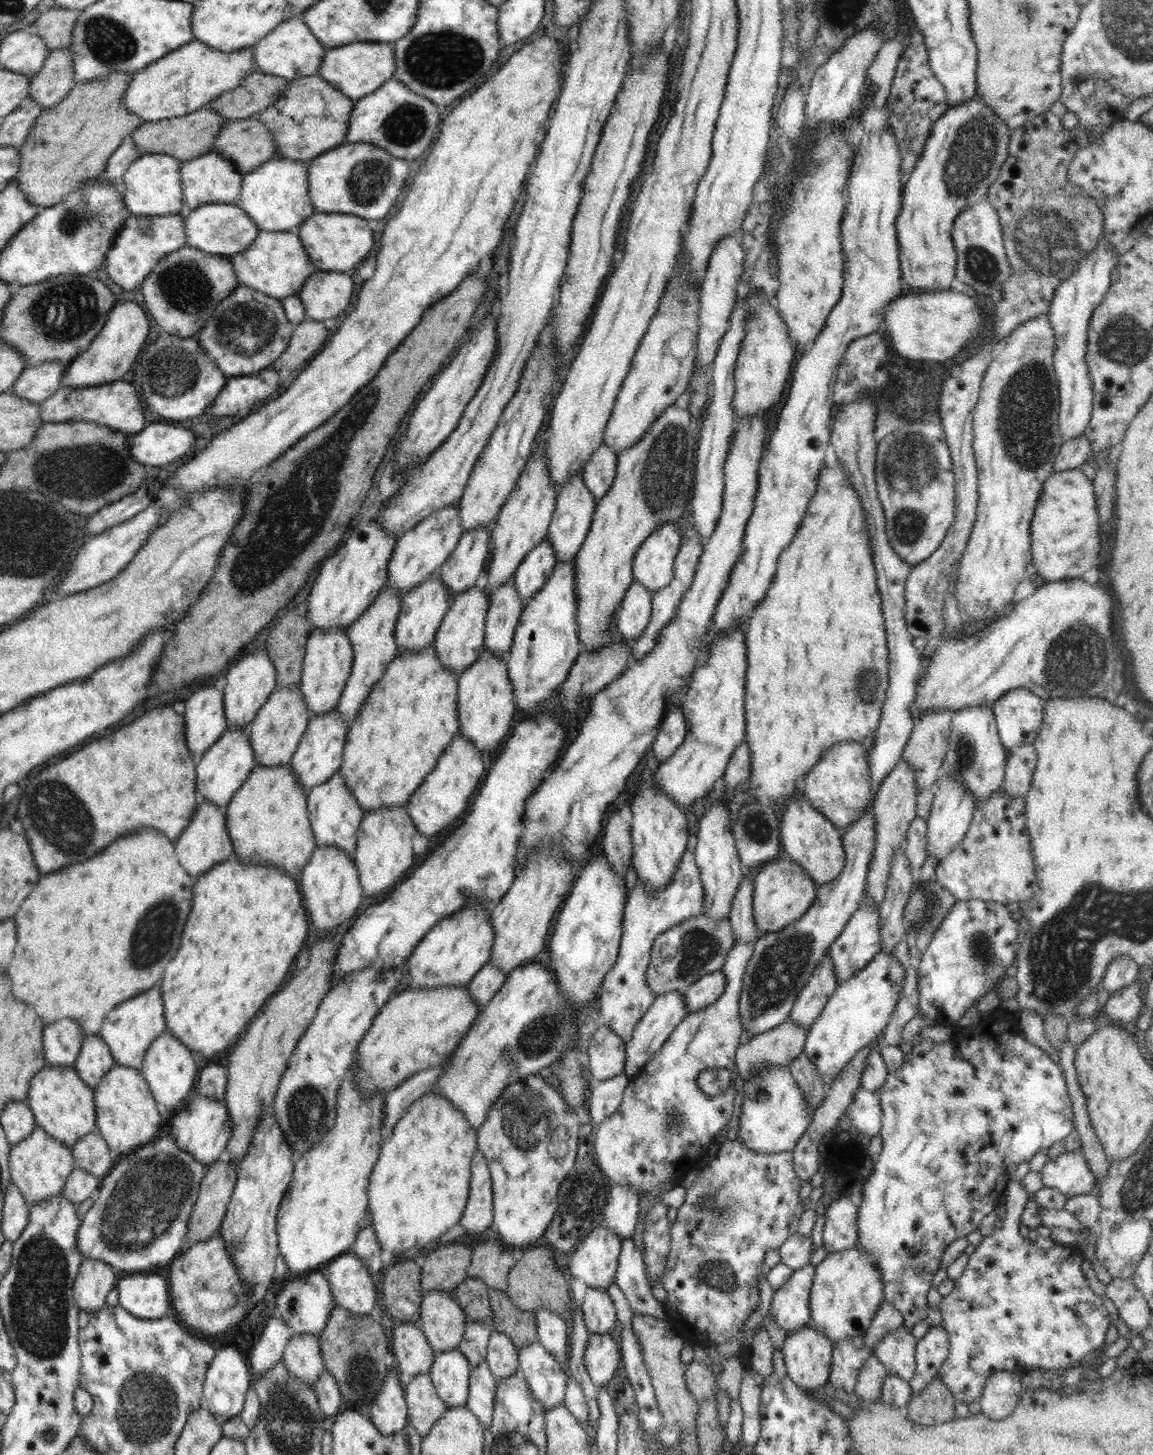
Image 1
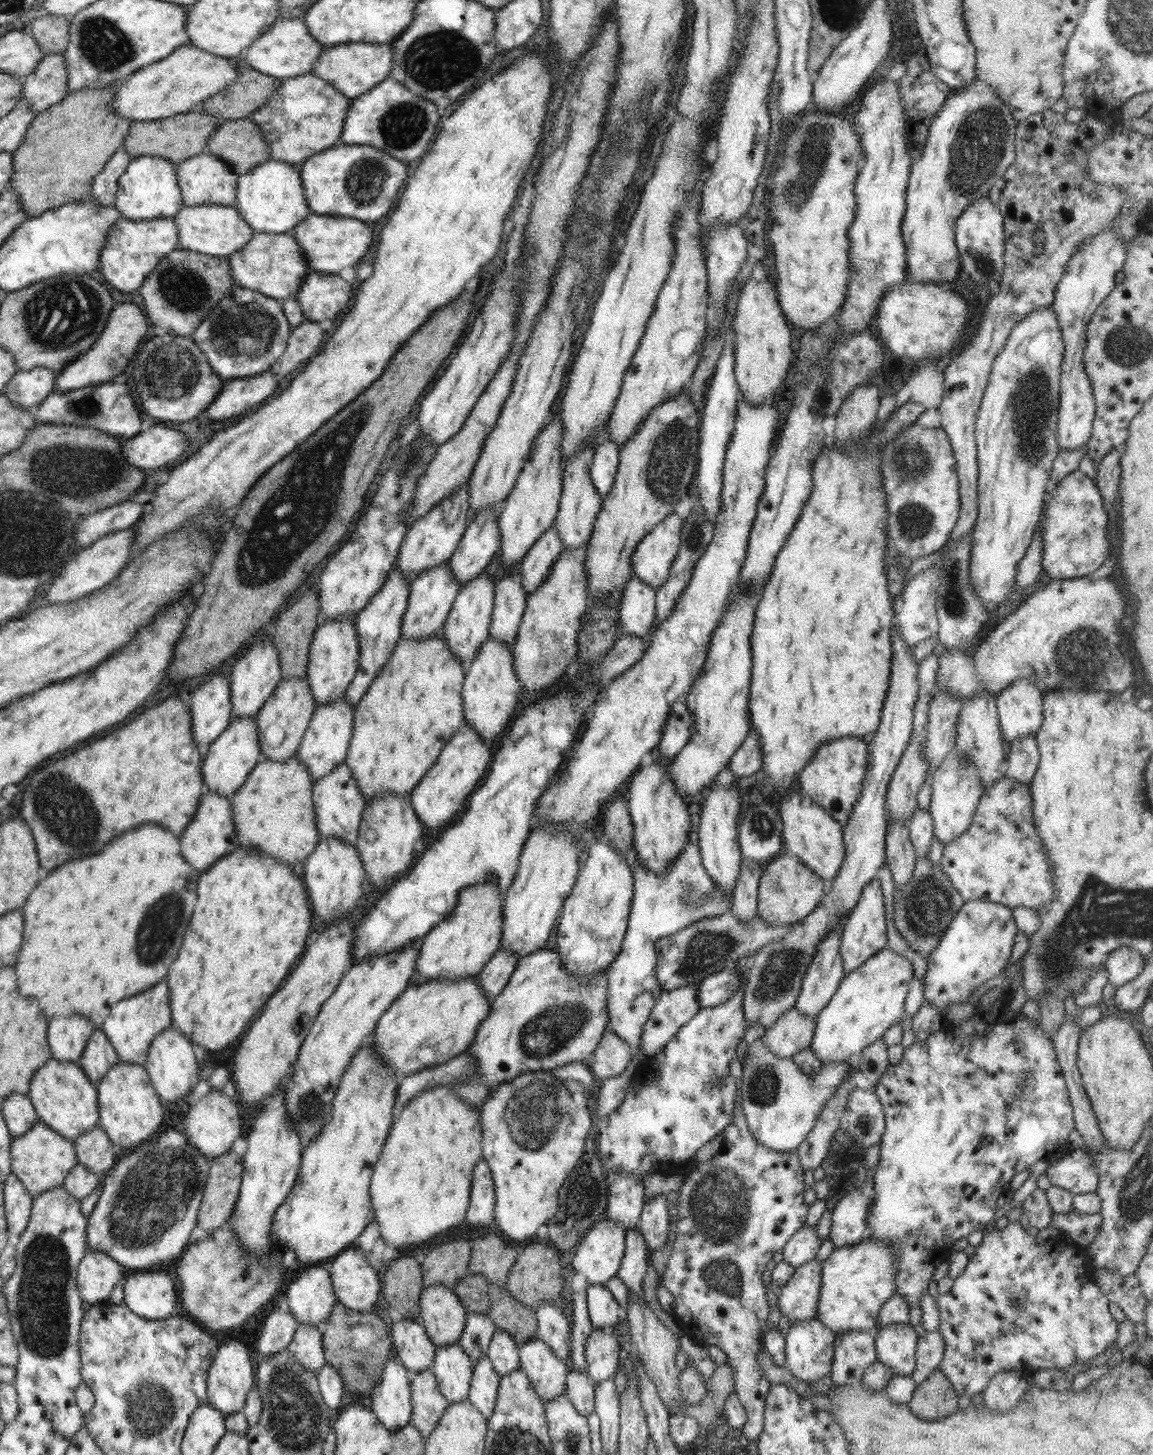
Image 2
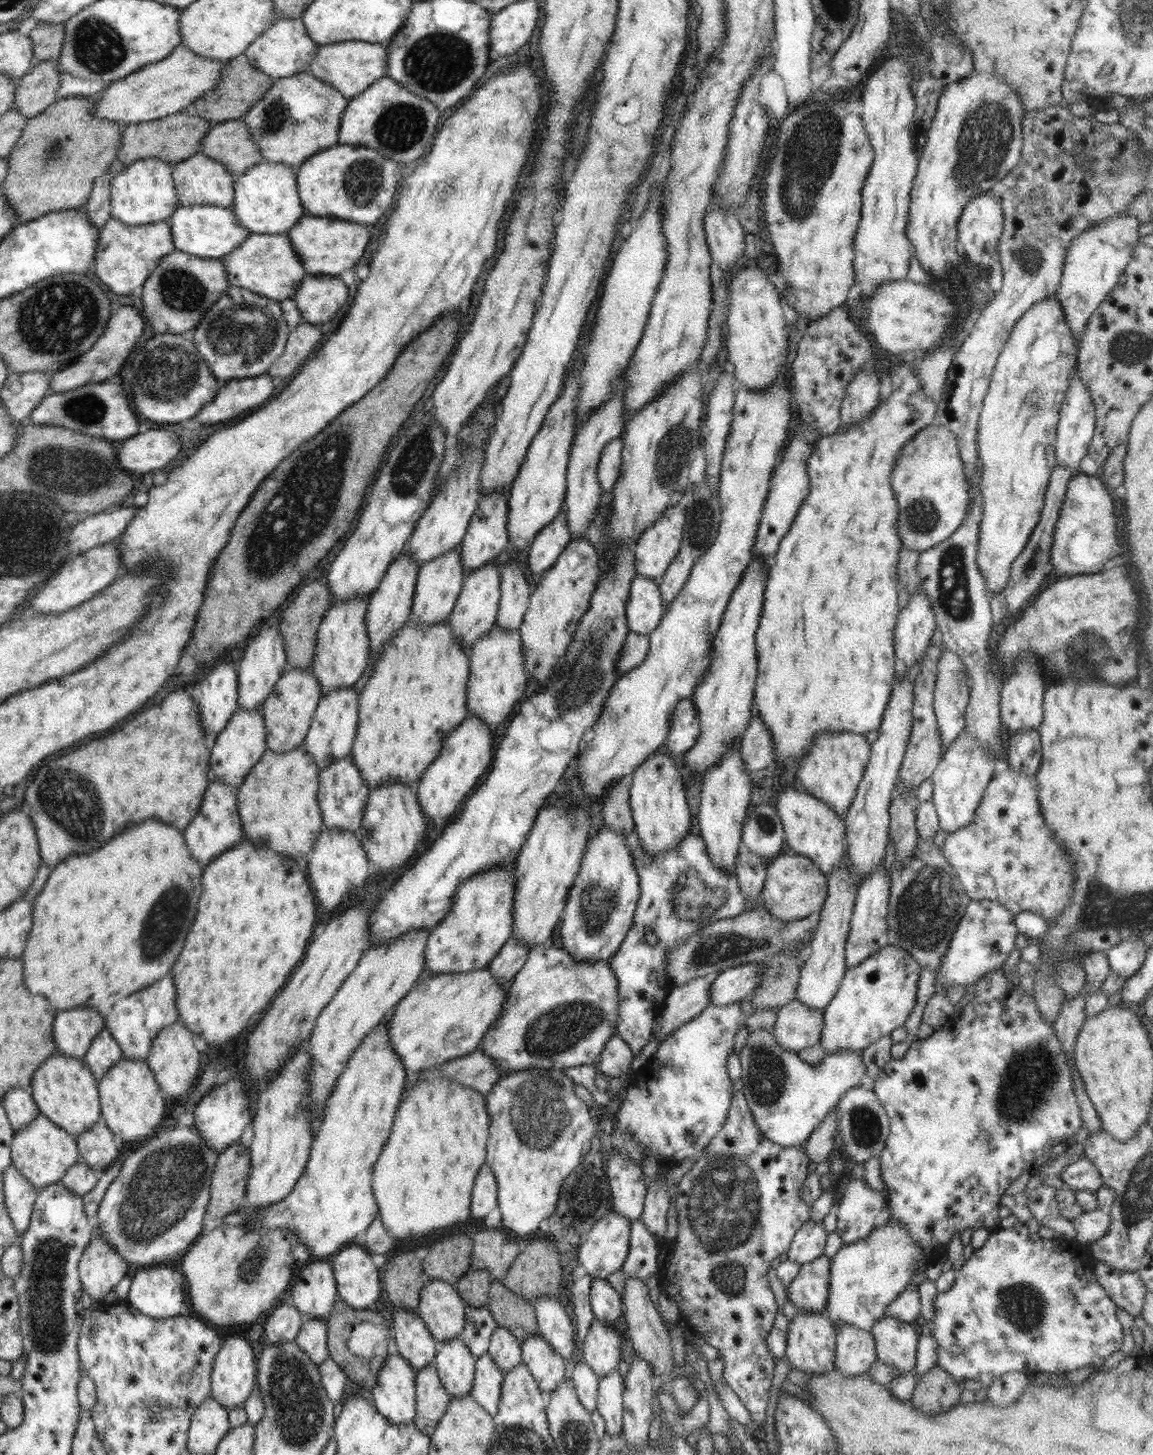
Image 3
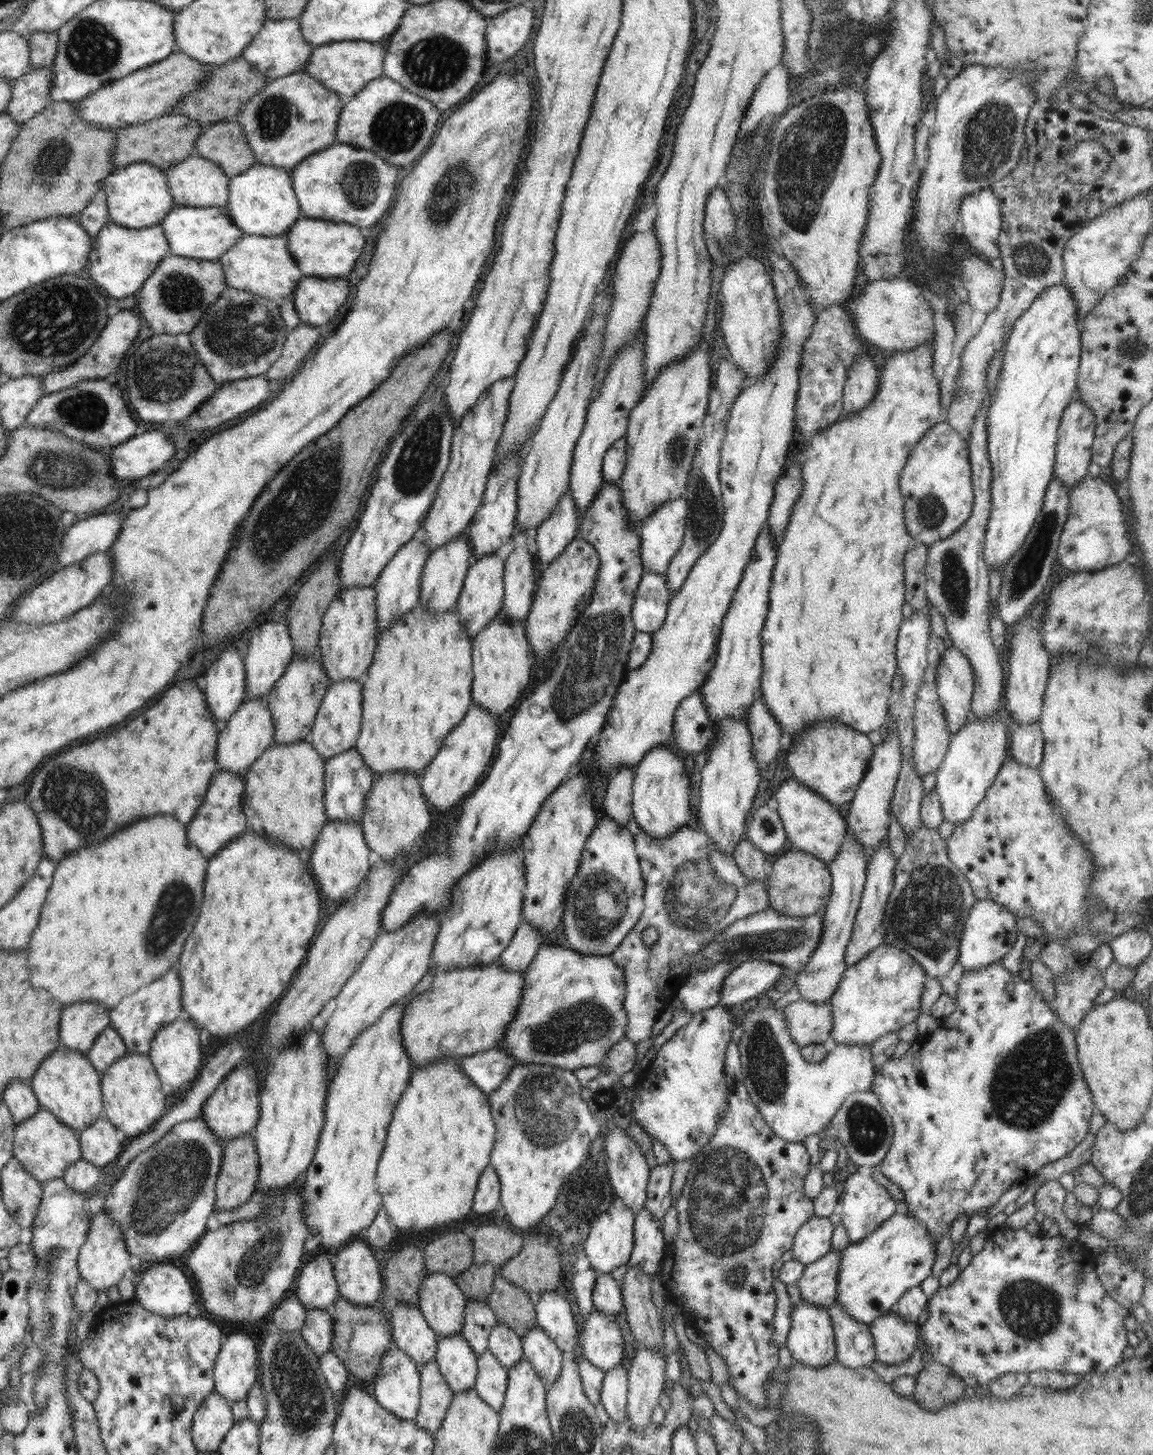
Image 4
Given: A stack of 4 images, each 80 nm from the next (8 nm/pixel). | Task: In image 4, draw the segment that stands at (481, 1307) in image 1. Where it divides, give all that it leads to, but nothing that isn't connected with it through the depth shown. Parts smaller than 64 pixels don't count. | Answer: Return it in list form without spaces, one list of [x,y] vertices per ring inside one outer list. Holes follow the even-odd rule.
[[[472,1264],[465,1272],[456,1277],[455,1282],[470,1301],[486,1302],[494,1290],[494,1280],[497,1274],[492,1264]]]

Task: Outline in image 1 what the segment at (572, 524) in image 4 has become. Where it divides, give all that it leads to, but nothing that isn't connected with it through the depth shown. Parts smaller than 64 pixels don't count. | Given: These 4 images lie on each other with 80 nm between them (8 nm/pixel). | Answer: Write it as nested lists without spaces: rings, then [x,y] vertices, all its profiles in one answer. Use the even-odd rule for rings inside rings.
[[[547,538],[524,557],[511,579],[524,605],[546,584],[556,563],[554,549]]]

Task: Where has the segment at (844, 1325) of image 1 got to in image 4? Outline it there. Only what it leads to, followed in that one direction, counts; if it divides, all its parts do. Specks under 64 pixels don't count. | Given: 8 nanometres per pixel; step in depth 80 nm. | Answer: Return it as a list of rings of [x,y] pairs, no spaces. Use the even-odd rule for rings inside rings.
[[[894,1213],[865,1239],[842,1250],[835,1302],[858,1321],[868,1326],[886,1315],[910,1288],[920,1286],[931,1275],[936,1261],[936,1240],[911,1214]]]

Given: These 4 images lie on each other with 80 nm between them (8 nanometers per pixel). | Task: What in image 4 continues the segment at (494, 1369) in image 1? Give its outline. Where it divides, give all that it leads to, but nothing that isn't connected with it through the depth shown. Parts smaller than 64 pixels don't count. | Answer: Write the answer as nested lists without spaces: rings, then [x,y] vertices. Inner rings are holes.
[[[501,1323],[496,1324],[490,1332],[487,1349],[500,1361],[502,1366],[514,1366],[523,1358],[521,1342],[523,1338]]]

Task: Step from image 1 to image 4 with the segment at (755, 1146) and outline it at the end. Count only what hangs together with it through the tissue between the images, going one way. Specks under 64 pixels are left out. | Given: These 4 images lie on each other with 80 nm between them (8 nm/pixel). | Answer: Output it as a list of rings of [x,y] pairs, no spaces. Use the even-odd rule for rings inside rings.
[[[758,1004],[740,1025],[744,1033],[737,1045],[749,1099],[774,1134],[788,1142],[803,1143],[811,1134],[822,1132],[850,1093],[871,1088],[877,1070],[871,1061],[871,1044],[837,1044],[821,1063],[810,1063],[791,1039],[782,1010]]]

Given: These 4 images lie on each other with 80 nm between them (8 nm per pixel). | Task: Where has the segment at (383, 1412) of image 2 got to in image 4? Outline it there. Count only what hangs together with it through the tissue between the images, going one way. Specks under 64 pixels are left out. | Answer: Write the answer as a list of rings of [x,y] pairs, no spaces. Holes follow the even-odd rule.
[[[398,1347],[381,1356],[380,1366],[374,1381],[374,1399],[394,1416],[413,1420],[421,1402],[420,1366]]]

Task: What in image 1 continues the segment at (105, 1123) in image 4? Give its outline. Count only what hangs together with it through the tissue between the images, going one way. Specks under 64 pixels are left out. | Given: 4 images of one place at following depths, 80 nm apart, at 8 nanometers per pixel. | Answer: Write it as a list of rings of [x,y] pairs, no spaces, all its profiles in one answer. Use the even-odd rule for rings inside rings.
[[[97,1131],[83,1136],[71,1147],[75,1166],[99,1178],[107,1175],[116,1162],[110,1157],[110,1151]]]

